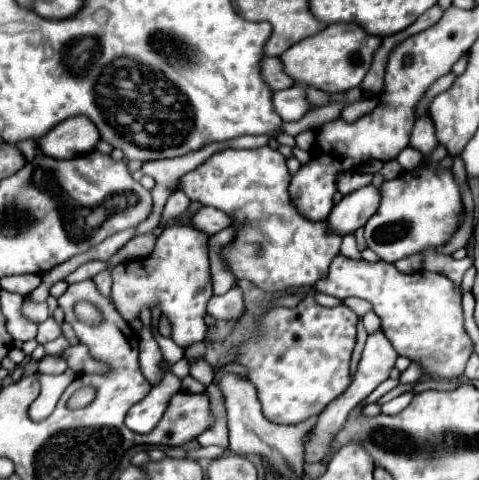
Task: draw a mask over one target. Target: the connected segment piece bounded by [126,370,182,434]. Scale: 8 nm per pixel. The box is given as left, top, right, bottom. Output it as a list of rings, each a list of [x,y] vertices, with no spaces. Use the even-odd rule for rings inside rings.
[[[166,370],[162,374],[160,382],[152,386],[148,396],[128,410],[126,426],[134,432],[140,432],[140,434],[150,432],[158,424],[158,420],[162,418],[162,412],[166,410],[170,396],[174,392],[178,392],[180,386],[182,386],[182,378],[178,378],[176,374]]]

